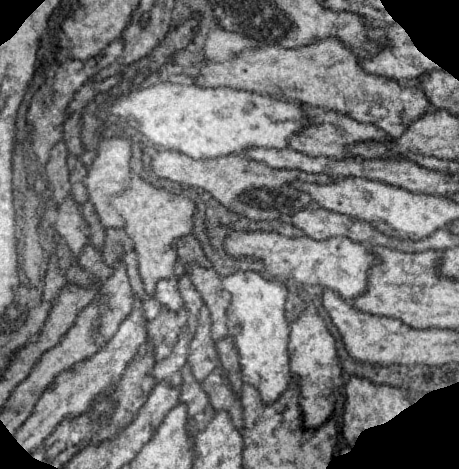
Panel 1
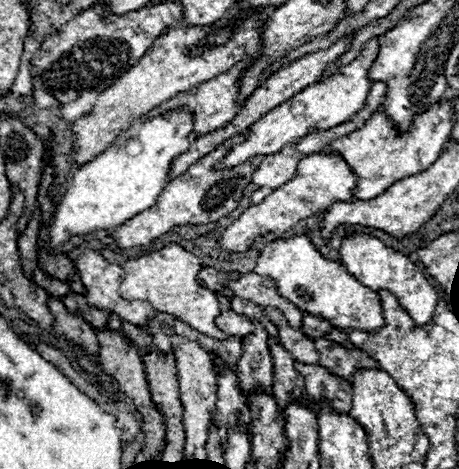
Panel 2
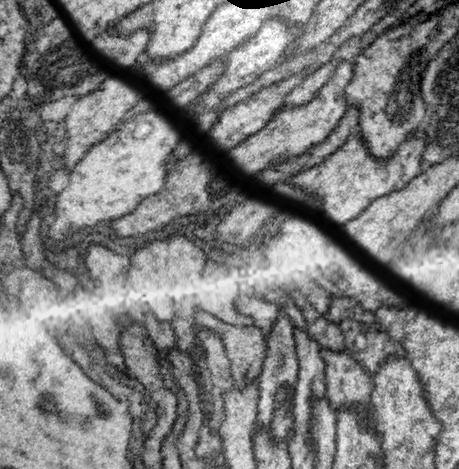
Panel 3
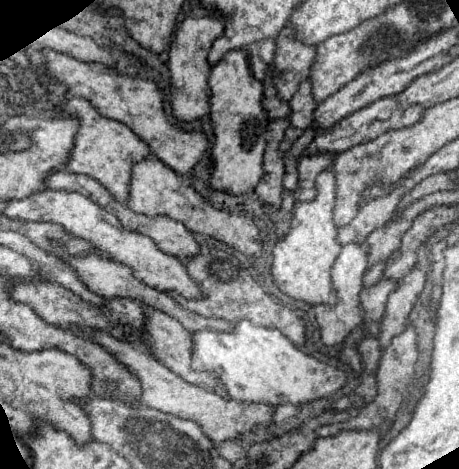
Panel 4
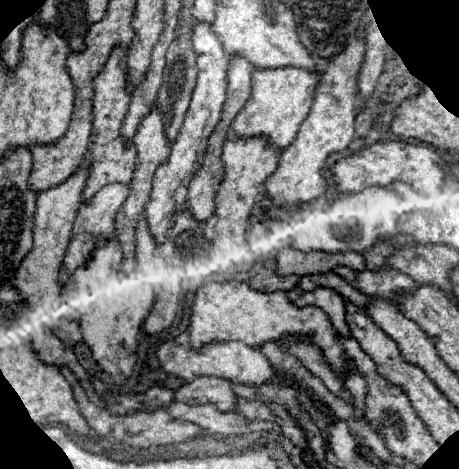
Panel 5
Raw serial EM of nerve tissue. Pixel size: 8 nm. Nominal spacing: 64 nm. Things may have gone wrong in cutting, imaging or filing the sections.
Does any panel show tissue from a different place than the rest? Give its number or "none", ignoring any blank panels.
none

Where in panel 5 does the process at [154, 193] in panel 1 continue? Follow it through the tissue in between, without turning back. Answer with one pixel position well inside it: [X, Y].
[221, 313]

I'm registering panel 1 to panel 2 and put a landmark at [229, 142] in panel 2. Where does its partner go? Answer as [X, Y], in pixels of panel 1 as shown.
[295, 170]

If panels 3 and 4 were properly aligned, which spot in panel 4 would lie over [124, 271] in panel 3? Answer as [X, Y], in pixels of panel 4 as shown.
[325, 308]

